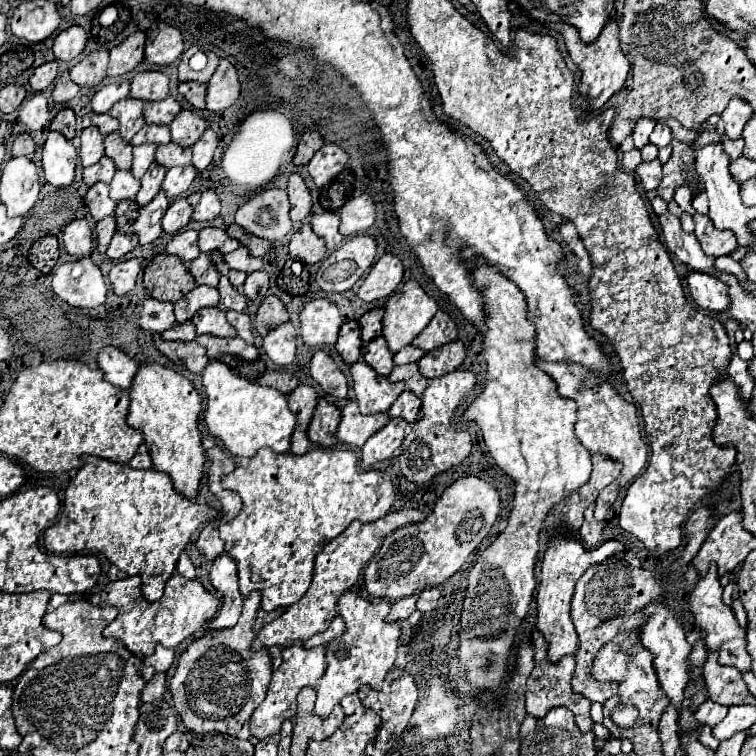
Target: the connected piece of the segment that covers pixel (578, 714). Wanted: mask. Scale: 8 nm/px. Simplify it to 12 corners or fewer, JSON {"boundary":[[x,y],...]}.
{"boundary":[[533,631],[535,667],[527,681],[527,715],[551,707],[573,711],[581,733],[593,731],[591,701],[571,687],[573,657],[547,663]]}

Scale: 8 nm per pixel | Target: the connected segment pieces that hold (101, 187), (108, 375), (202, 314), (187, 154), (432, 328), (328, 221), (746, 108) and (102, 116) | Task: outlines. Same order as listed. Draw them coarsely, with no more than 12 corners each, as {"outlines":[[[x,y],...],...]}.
{"outlines":[[[107,183],[89,187],[87,205],[95,221],[113,215]],[[103,347],[97,365],[105,381],[129,389],[137,361]],[[219,307],[201,309],[191,321],[197,335],[233,337]],[[157,145],[155,161],[163,167],[189,165],[191,147]],[[437,311],[413,339],[431,351],[457,339],[457,325]],[[337,211],[315,213],[313,231],[325,239],[329,251],[343,243]],[[733,99],[721,113],[725,137],[739,139],[753,109]],[[93,113],[91,125],[103,135],[119,129],[119,121],[109,113]]]}

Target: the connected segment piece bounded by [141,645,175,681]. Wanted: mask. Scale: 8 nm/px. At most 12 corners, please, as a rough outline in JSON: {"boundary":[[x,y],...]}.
{"boundary":[[163,645],[145,657],[141,667],[143,679],[167,671],[175,657],[173,649]]}

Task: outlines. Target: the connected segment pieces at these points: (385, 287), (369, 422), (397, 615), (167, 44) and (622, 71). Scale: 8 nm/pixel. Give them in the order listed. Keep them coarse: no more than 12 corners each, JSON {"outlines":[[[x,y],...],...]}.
{"outlines":[[[393,253],[377,259],[357,295],[363,301],[389,297],[403,279]],[[355,401],[341,409],[337,439],[361,447],[389,421],[387,413],[361,415]],[[417,593],[393,601],[389,621],[407,619],[417,601]],[[159,23],[145,43],[145,61],[171,65],[183,49],[181,33]],[[615,19],[593,43],[567,23],[549,23],[563,35],[583,73],[581,97],[603,105],[623,87],[629,59],[619,47]]]}

